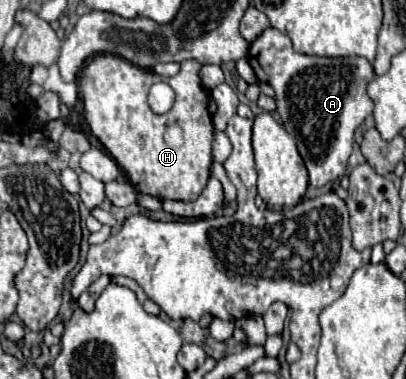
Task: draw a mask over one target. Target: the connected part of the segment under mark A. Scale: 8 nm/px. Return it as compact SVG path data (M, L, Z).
M273 27L251 43L249 63L257 79L275 89L277 113L285 131L297 143L309 171L309 185L323 187L341 179L351 155L353 133L373 111L367 95L367 83L375 77L371 63L367 59L345 59L341 65L327 65L327 57L309 57L293 51L291 39Z

